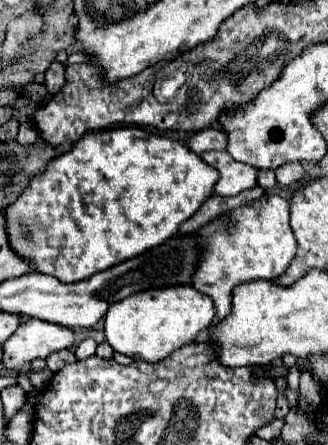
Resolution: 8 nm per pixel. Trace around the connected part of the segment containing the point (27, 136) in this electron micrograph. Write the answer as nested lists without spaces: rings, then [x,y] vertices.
[[[28,122],[20,123],[17,135],[17,141],[19,143],[22,143],[22,145],[35,143],[37,136],[37,129],[33,124]]]

